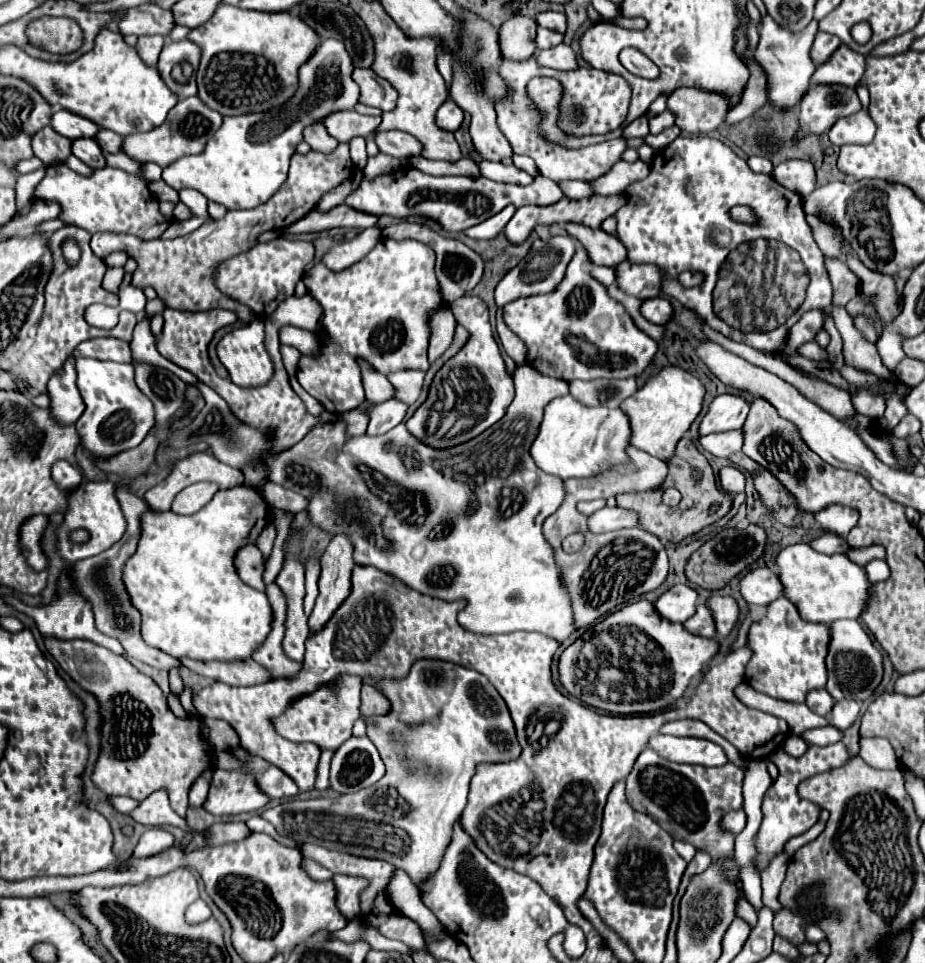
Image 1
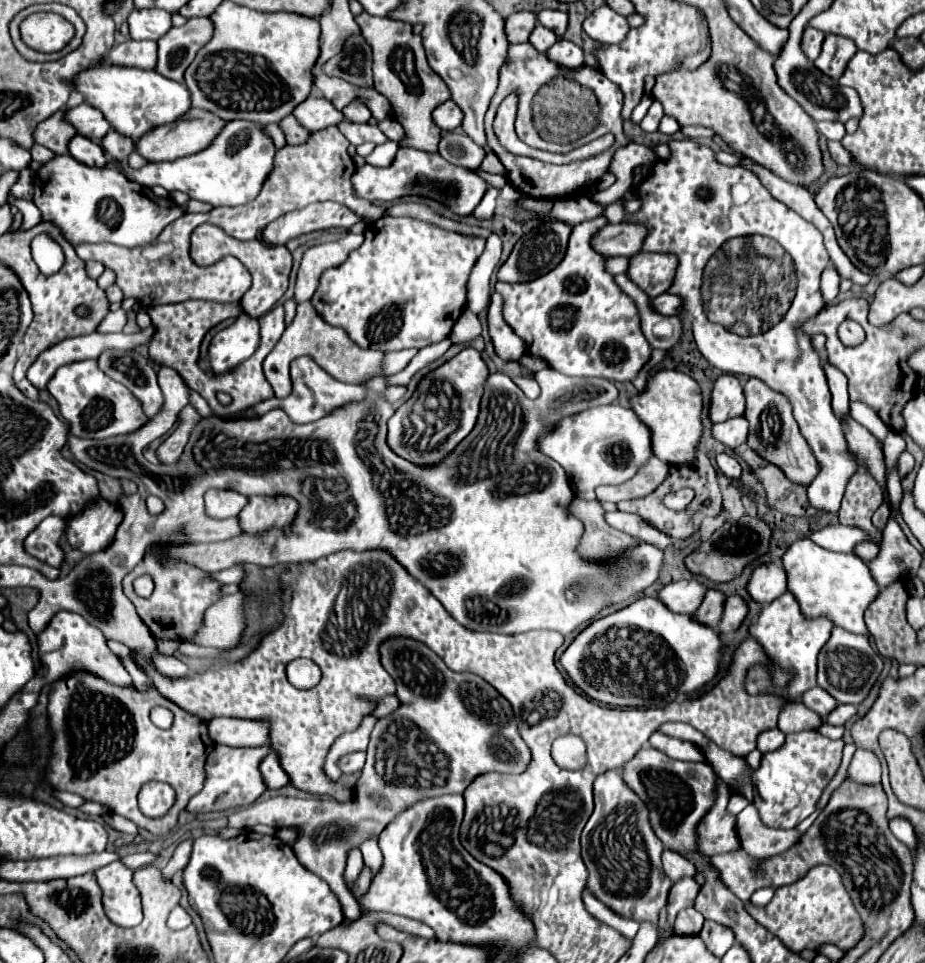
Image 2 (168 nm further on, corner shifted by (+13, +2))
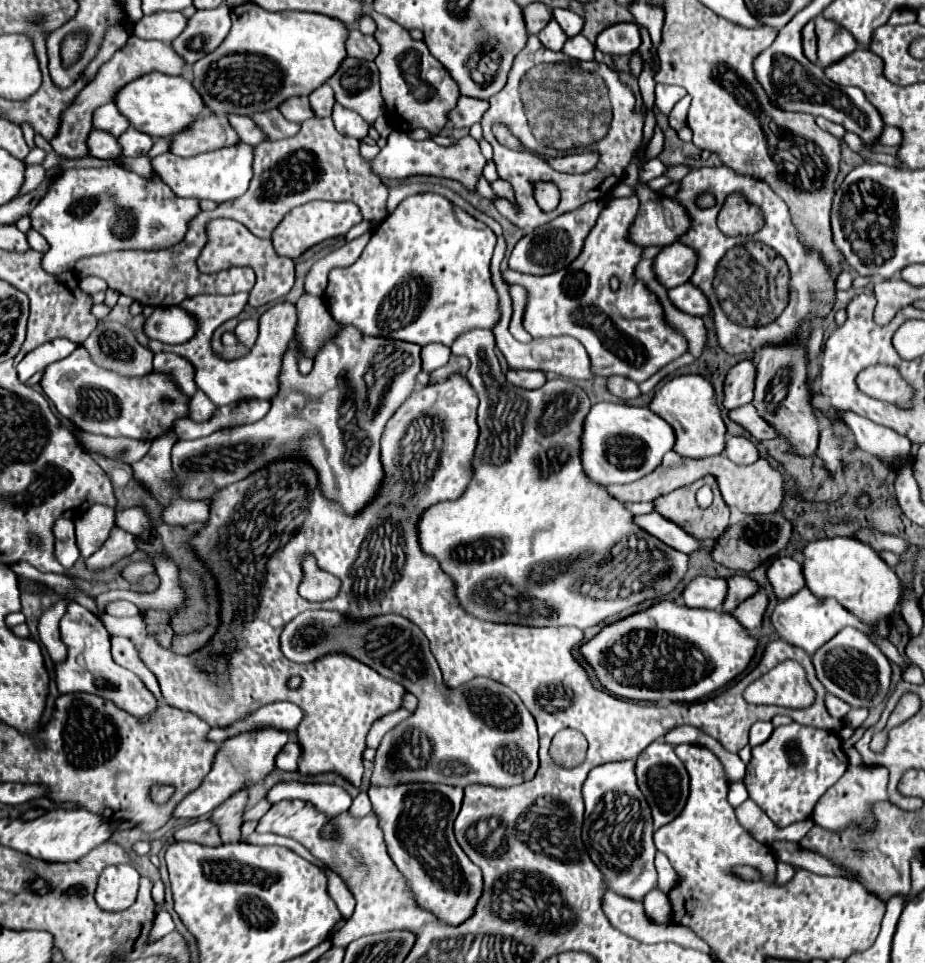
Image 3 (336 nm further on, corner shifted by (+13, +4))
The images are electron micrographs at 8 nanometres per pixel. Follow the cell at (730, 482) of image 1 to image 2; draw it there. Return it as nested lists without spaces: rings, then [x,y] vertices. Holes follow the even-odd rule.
[[[726,453],[716,455],[716,463],[718,463],[720,471],[722,471],[728,479],[736,479],[736,477],[740,477],[740,473],[742,473],[740,463],[738,463],[736,457],[732,457],[732,455],[726,455]]]

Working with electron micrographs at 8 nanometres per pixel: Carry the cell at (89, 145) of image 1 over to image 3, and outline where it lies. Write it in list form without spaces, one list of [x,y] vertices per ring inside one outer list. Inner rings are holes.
[[[94,129],[90,133],[90,155],[98,159],[116,159],[120,157],[120,153],[122,153],[122,147],[114,135],[100,129]]]

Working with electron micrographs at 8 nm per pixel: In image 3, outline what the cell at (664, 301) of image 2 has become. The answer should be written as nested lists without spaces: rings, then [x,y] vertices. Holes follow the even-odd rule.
[[[684,283],[680,287],[674,287],[668,291],[670,293],[670,299],[672,303],[684,311],[684,313],[690,313],[690,315],[708,315],[710,313],[710,303],[708,303],[708,297],[702,295],[702,291],[692,285],[692,283]]]

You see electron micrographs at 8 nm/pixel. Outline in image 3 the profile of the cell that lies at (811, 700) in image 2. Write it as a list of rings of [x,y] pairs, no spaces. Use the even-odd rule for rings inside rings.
[[[826,695],[826,707],[828,707],[830,715],[838,717],[838,719],[844,719],[844,715],[852,709],[848,703],[844,703],[842,699],[838,699],[834,695]]]

